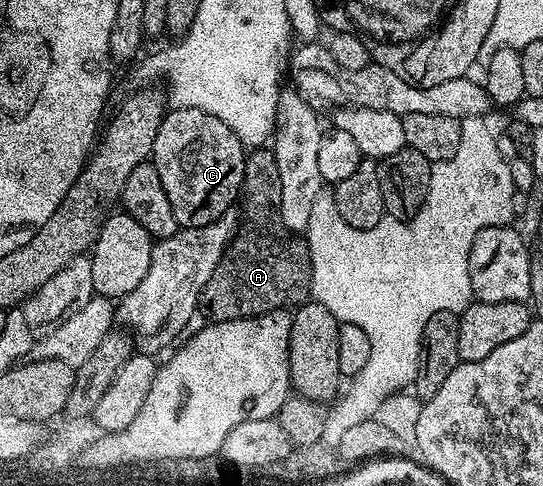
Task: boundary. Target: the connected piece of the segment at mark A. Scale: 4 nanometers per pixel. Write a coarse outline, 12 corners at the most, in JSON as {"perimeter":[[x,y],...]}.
{"perimeter":[[248,152],[241,224],[199,297],[211,321],[311,297],[274,156]]}

